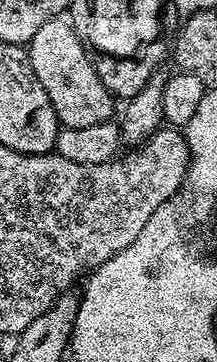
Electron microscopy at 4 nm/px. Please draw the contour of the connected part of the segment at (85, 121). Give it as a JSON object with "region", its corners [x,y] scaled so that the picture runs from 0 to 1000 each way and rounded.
{"region":[[[295,44],[244,47],[217,64],[198,64],[198,75],[180,75],[180,86],[161,86],[161,97],[129,105],[124,113],[124,155],[138,185],[161,196],[161,218],[180,218],[180,229],[198,229],[198,251],[217,251],[217,273],[235,273],[235,296],[253,307],[267,337],[309,356],[475,343],[479,334],[498,334],[525,320],[530,271],[475,229],[433,160],[419,146],[410,157],[406,144],[415,146],[415,138],[382,102],[350,91]]]}

